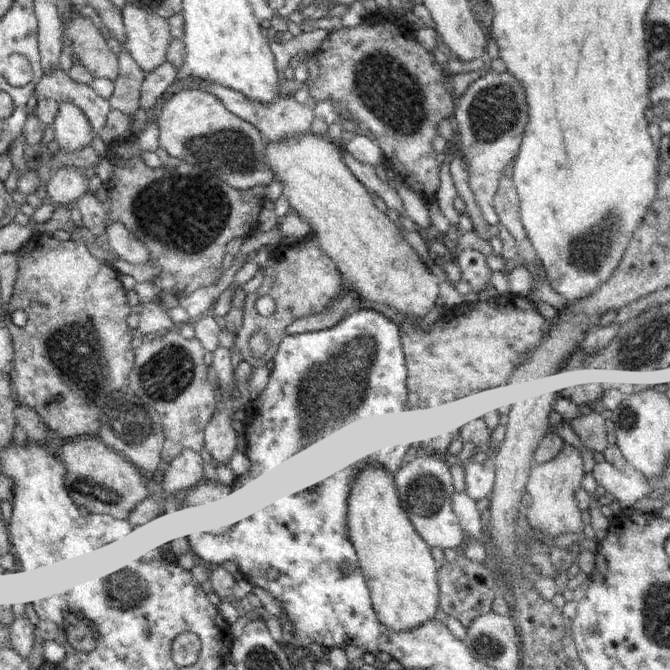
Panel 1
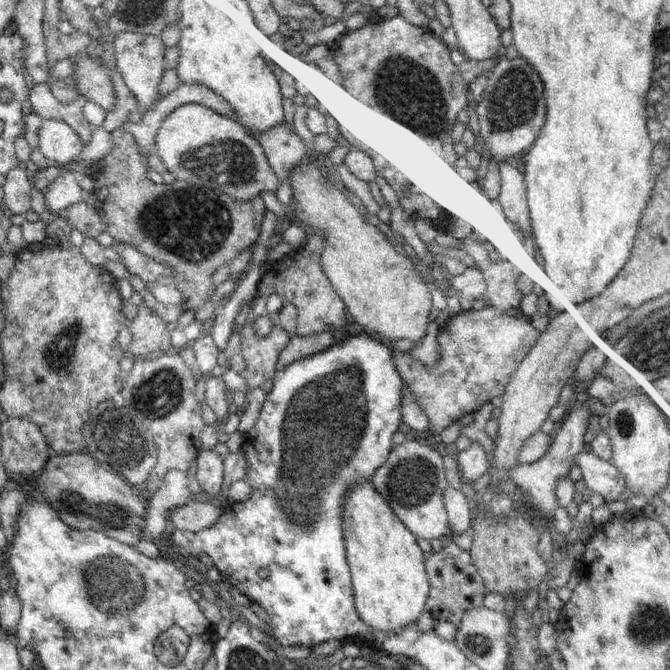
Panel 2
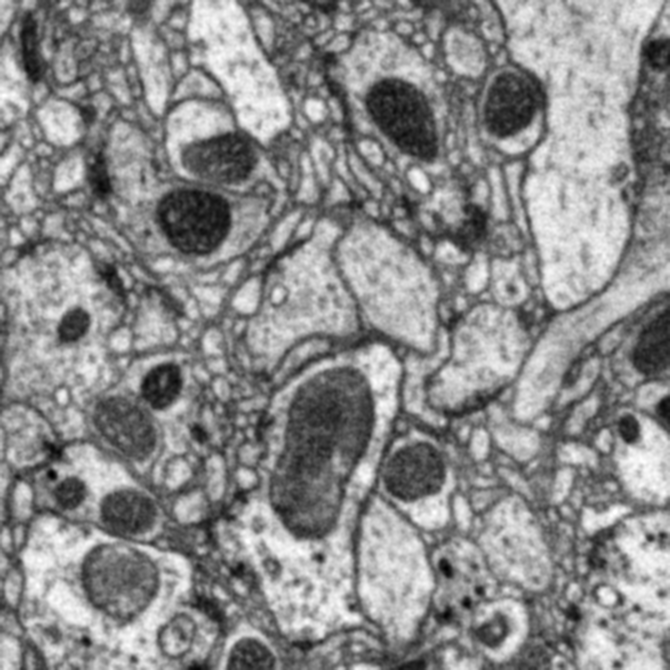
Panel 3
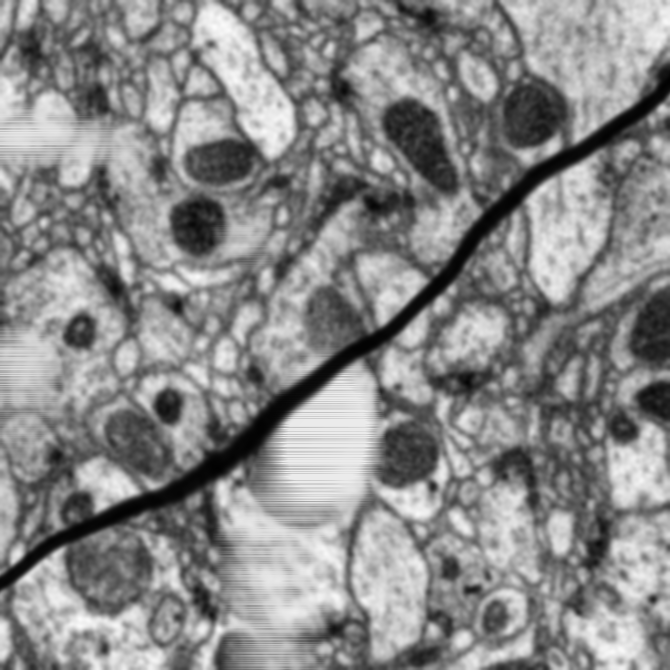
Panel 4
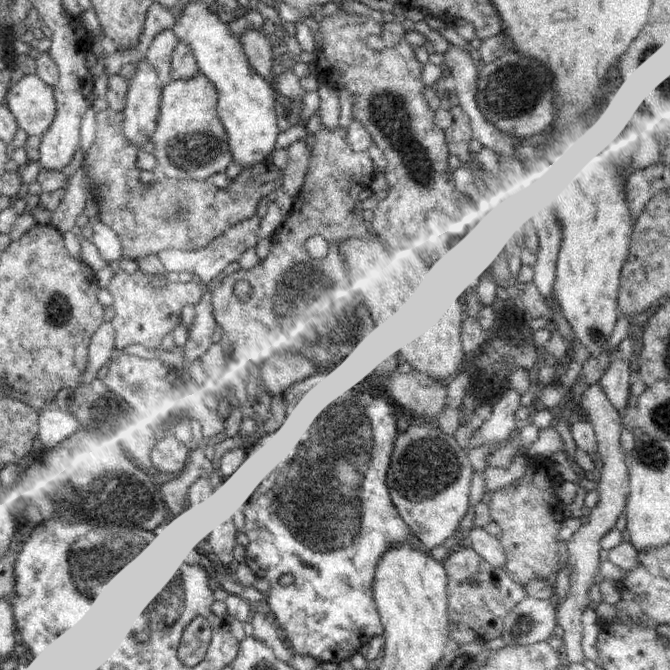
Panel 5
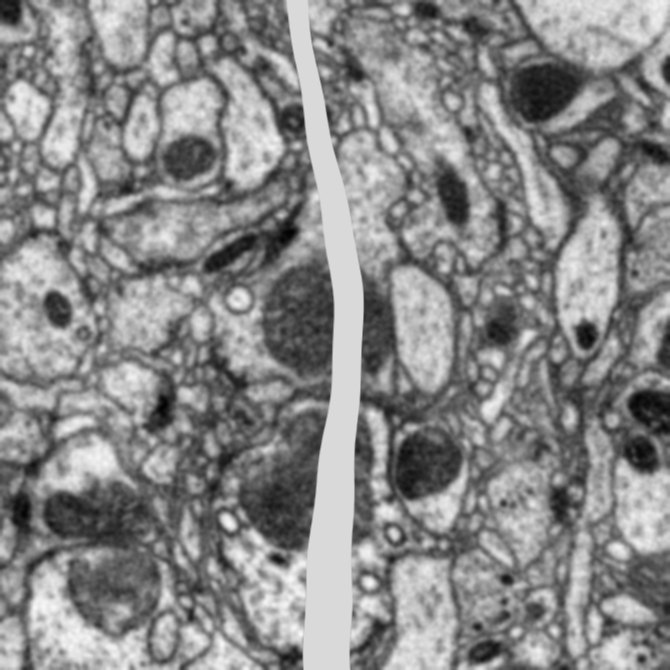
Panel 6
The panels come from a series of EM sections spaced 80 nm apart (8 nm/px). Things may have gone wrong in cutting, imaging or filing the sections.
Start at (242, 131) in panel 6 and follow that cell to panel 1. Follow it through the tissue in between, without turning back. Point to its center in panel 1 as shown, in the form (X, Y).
(224, 46)

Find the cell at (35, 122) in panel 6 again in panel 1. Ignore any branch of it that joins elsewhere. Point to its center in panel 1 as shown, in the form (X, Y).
(72, 128)

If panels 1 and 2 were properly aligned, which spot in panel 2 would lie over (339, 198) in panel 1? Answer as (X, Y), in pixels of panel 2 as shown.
(334, 212)

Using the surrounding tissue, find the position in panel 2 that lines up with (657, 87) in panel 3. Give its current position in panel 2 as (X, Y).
(664, 79)

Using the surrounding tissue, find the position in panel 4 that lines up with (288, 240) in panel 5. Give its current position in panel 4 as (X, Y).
(310, 255)

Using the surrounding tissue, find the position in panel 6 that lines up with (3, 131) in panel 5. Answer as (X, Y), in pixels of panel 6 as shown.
(1, 138)

